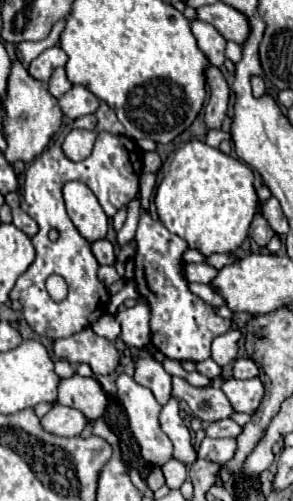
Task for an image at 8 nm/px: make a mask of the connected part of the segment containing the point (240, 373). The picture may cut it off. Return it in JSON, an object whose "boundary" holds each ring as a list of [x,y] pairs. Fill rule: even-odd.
{"boundary":[[[244,357],[244,359],[236,359],[234,361],[234,377],[236,379],[250,379],[258,375],[258,367],[252,359]]]}

